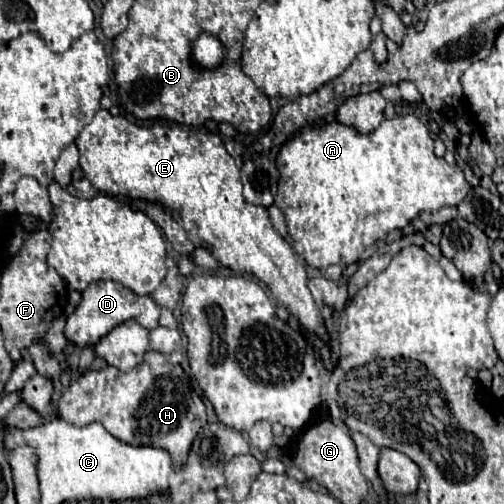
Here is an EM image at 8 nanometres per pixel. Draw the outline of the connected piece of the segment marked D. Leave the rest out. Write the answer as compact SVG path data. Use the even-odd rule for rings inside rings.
M96 281L92 285L88 285L86 291L82 291L82 301L80 305L76 307L76 311L68 317L66 321L66 337L84 347L84 345L96 345L104 335L108 335L114 327L122 325L124 321L138 321L142 327L146 327L148 331L150 329L156 329L160 323L160 313L162 313L162 307L152 299L152 297L140 297L136 295L134 291L126 289L124 285L116 283L116 281Z

